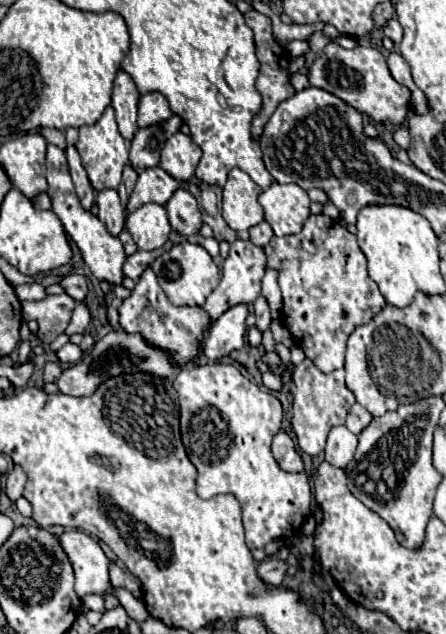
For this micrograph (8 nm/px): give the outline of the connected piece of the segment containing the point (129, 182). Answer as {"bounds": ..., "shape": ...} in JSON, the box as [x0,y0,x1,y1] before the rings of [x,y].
{"bounds":[117,164,137,214],"shape":[[[127,164],[127,168],[123,170],[123,180],[121,180],[119,188],[117,188],[117,192],[119,192],[119,196],[121,196],[121,204],[123,204],[123,208],[125,208],[125,214],[127,214],[127,200],[129,200],[129,196],[131,196],[133,188],[135,188],[135,182],[137,182],[137,172]]]}

